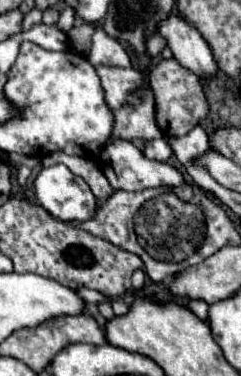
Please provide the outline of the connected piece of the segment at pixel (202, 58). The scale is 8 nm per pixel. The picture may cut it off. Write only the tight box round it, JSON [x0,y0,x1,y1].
[158,16,220,78]

